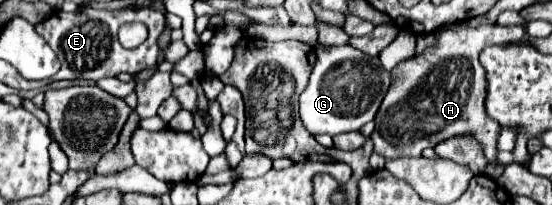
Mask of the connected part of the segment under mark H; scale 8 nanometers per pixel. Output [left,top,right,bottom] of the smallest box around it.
[371,22,523,180]

